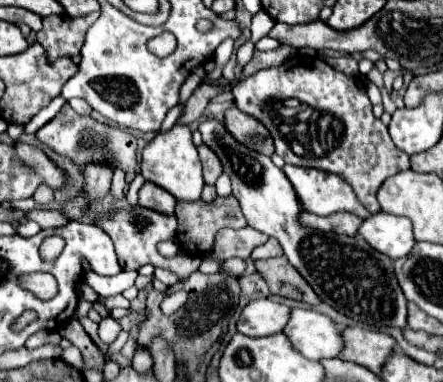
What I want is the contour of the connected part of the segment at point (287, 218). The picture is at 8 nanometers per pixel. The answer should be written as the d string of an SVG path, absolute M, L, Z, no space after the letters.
M204 121L200 133L204 143L220 157L224 173L230 173L232 195L240 201L248 225L280 241L286 259L308 281L320 301L332 305L350 319L376 329L406 327L406 297L398 285L394 261L390 257L372 249L360 235L346 237L302 225L298 217L304 207L284 171L276 167L270 157L234 141L222 121Z

